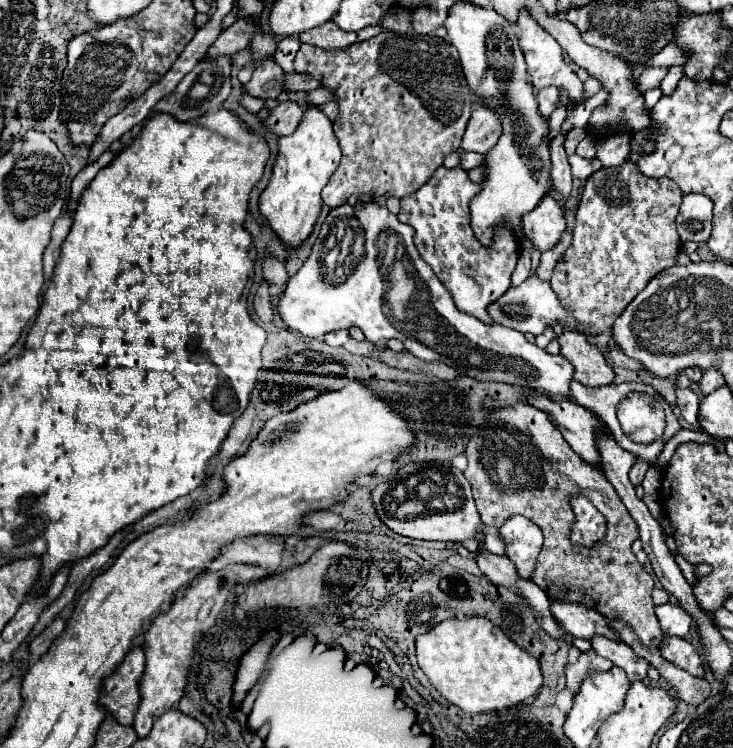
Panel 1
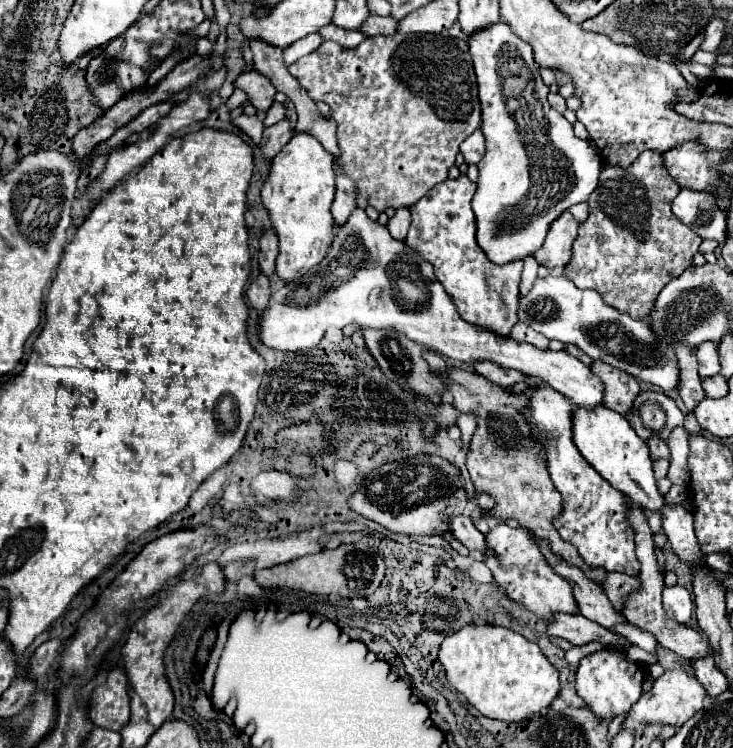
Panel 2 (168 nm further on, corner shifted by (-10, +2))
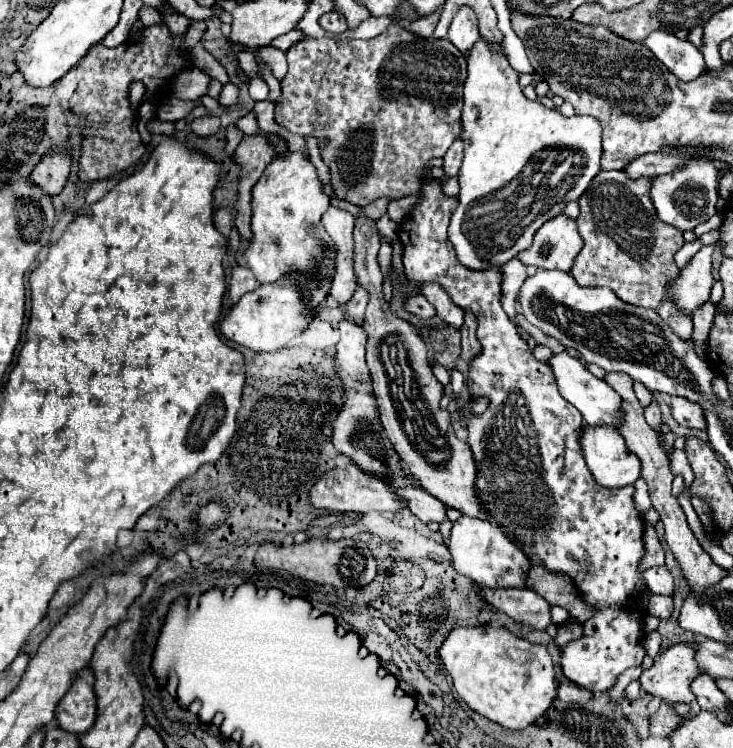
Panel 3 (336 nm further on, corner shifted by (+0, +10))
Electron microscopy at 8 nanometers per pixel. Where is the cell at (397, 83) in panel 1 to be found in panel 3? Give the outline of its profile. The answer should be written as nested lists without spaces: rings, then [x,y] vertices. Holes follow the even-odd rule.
[[[392,24],[388,26],[380,36],[370,38],[370,40],[356,40],[356,42],[336,42],[330,36],[324,38],[302,38],[300,42],[296,42],[288,52],[288,74],[282,78],[282,96],[276,102],[276,122],[280,126],[284,126],[290,132],[296,132],[300,136],[314,136],[318,140],[318,150],[320,150],[320,158],[324,160],[324,164],[330,170],[330,182],[332,188],[336,192],[336,196],[344,202],[356,204],[356,206],[366,206],[370,202],[374,202],[376,198],[388,196],[392,200],[396,198],[404,198],[408,194],[414,194],[416,190],[420,190],[420,170],[426,166],[428,160],[432,158],[442,158],[446,154],[446,150],[452,146],[452,142],[460,136],[460,112],[462,112],[462,86],[466,80],[466,58],[464,54],[460,54],[456,50],[456,46],[452,46],[452,42],[448,40],[422,40],[418,36],[414,36],[412,32],[408,32],[404,26],[400,24]],[[362,130],[368,130],[370,138],[356,138],[358,134],[362,134]]]

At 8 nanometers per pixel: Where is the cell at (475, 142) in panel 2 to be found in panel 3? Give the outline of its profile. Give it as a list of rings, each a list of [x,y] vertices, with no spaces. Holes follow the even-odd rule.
[[[460,138],[450,146],[450,150],[444,154],[444,174],[448,178],[456,176],[458,170],[460,170],[460,162],[462,162],[462,150],[464,150],[464,142],[460,142]]]

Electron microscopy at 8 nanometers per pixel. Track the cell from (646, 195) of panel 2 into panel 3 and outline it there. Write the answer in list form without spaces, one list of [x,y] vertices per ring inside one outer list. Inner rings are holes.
[[[624,170],[600,172],[588,186],[588,190],[580,196],[580,216],[576,218],[580,236],[584,240],[584,248],[578,254],[570,274],[580,286],[608,286],[616,292],[624,302],[644,308],[658,308],[666,296],[666,286],[678,276],[678,266],[674,262],[676,250],[684,244],[682,232],[674,226],[668,226],[656,218],[656,210],[652,208],[652,200],[648,194],[648,182],[652,178],[638,178],[632,182],[624,178]]]

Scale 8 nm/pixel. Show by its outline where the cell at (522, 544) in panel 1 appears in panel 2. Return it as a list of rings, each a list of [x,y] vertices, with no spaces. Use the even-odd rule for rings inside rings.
[[[496,524],[486,534],[486,542],[490,546],[490,552],[484,562],[492,570],[496,582],[504,588],[508,598],[524,602],[528,610],[542,616],[544,620],[552,620],[554,614],[580,614],[578,602],[572,596],[572,586],[560,574],[554,574],[554,568],[546,562],[538,546],[538,538],[530,528]]]

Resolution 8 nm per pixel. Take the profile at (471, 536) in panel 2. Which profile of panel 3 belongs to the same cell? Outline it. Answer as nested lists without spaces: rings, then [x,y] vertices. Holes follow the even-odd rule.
[[[342,320],[338,324],[340,330],[340,340],[336,344],[336,354],[334,354],[334,370],[340,376],[342,382],[342,406],[332,422],[332,436],[330,442],[334,444],[336,452],[348,456],[364,474],[370,476],[378,476],[382,480],[386,480],[386,484],[392,488],[394,494],[400,496],[400,500],[406,502],[408,510],[418,516],[422,522],[442,522],[446,518],[446,506],[436,502],[436,498],[432,498],[426,490],[416,488],[416,480],[412,478],[412,474],[402,466],[400,456],[396,454],[392,442],[388,440],[384,428],[380,426],[380,418],[378,418],[378,404],[374,398],[374,390],[372,390],[372,378],[370,378],[370,370],[366,366],[364,360],[364,344],[366,344],[366,332],[360,324],[352,322],[352,320]]]

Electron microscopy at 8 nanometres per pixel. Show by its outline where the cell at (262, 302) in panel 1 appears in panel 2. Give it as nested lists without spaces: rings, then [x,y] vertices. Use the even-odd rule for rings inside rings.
[[[260,274],[260,278],[250,284],[246,296],[248,296],[250,304],[252,304],[258,312],[264,312],[268,300],[270,300],[270,280],[268,280],[264,274]]]

